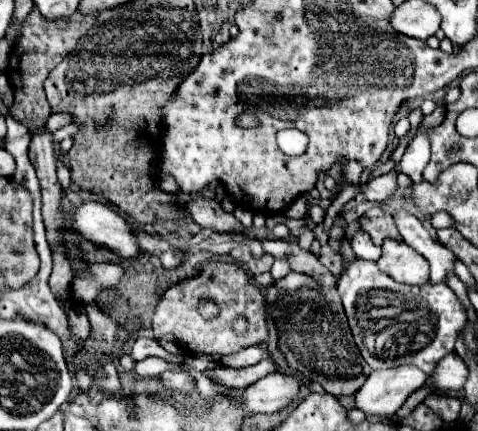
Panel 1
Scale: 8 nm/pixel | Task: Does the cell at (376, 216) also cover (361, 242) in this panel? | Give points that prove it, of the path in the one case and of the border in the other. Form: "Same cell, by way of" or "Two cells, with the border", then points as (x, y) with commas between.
Two cells, with the border (360, 229), (364, 230), (366, 233), (369, 233), (369, 236), (371, 237), (373, 244), (381, 246)

